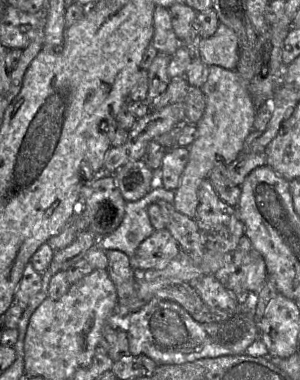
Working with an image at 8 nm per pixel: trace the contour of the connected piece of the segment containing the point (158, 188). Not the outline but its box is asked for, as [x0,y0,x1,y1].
[95,183,174,259]

